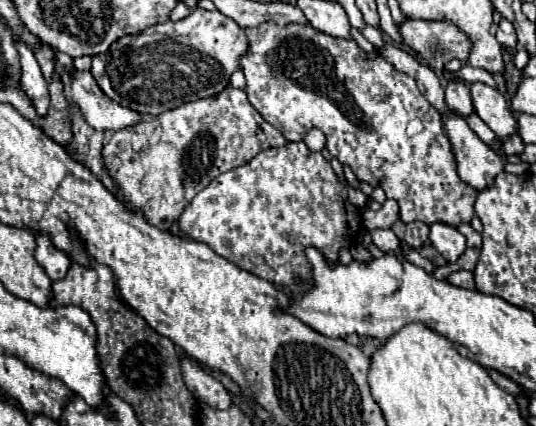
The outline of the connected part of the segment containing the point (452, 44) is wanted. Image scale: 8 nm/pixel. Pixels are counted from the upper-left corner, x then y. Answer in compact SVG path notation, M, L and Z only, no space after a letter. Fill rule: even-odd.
M405 18L397 24L397 30L403 44L421 54L427 66L435 72L441 72L441 62L445 62L445 58L465 62L469 56L469 38L465 38L465 34L461 34L451 22Z

